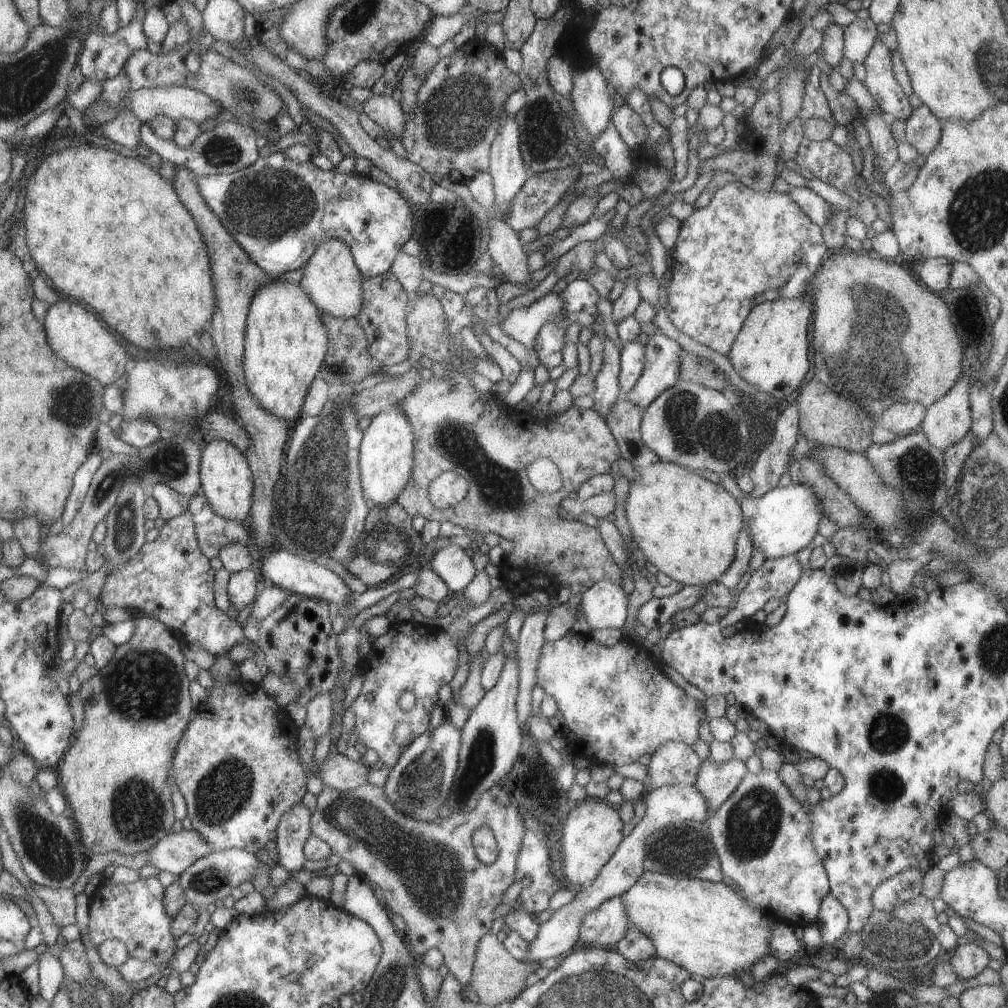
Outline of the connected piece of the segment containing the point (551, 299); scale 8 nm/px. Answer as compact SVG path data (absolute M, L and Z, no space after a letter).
M550 292L530 306L513 308L499 322L500 328L507 334L506 338L514 338L528 348L533 348L534 337L547 320L562 312L562 303L559 294Z

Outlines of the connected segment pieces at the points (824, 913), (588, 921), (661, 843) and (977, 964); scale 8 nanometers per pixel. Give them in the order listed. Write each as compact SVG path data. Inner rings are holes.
M831 894L826 895L821 902L816 924L820 927L823 942L827 948L839 939L848 928L849 914L842 903Z
M621 895L613 896L585 914L579 932L581 945L612 949L624 938L629 918Z
M686 821L669 824L648 835L645 840L645 871L674 876L677 879L706 879L720 882L723 872L707 822Z
M976 942L959 945L949 960L959 978L978 976L990 962L989 954Z

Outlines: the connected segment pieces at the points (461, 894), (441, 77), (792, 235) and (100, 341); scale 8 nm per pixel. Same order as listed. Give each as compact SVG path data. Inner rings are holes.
M366 783L361 787L349 790L339 791L329 786L324 785L322 792L316 795L317 802L314 811L311 814L310 830L311 834L323 840L331 849L332 853L337 854L340 858L350 862L355 868L355 872L359 873L370 885L379 886L384 894L386 900L386 907L388 910L399 914L407 924L407 931L404 934L409 950L415 957L421 957L430 949L438 949L443 954L443 963L448 968L449 973L458 979L459 984L463 988L464 995L466 988L471 985L471 976L473 973L473 964L476 958L476 947L478 941L483 934L490 933L490 927L494 920L494 909L501 904L503 893L505 890L515 882L515 866L517 863L518 851L521 847L522 837L524 834L523 820L521 814L518 812L518 807L514 806L508 798L508 794L498 785L494 785L489 791L486 791L480 798L478 806L474 807L469 813L452 813L448 817L436 817L431 821L423 821L416 817L411 817L402 812L402 809L397 809L394 803L386 796L385 790L382 787ZM480 827L486 827L493 832L497 845L499 846L497 859L492 864L484 864L475 853L472 835L473 832Z
M474 38L457 47L455 53L441 59L433 66L417 93L413 114L407 114L406 130L399 139L406 152L406 158L421 166L438 183L442 178L463 183L474 178L478 172L489 170L491 144L499 127L499 112L504 109L512 92L520 89L521 78L510 71L503 55L486 40Z
M740 181L736 183L728 183L720 187L708 206L694 208L693 213L684 221L681 222L678 238L676 239L675 252L672 256L673 278L668 286L666 314L677 330L688 334L688 336L704 344L708 348L712 348L716 352L728 357L731 351L731 346L734 344L735 338L738 336L744 321L753 306L756 306L764 301L775 301L778 299L802 299L806 297L806 287L811 283L814 274L820 268L822 261L830 254L830 250L825 243L821 226L818 226L808 215L794 204L788 193L777 193L770 191L755 191L753 188L742 184Z
M60 299L49 306L43 325L50 348L58 358L76 370L95 378L105 387L118 382L121 376L126 374L132 355L124 351L118 340L112 336L112 332L106 330L106 326L102 326L96 314L92 314L82 304L78 304L75 300Z

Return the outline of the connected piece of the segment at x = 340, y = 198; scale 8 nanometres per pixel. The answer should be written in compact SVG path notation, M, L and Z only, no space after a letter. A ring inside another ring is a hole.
M283 152L270 154L268 157L260 157L254 164L246 168L237 170L229 175L210 175L207 177L198 177L196 179L200 194L206 199L208 206L216 213L216 216L222 221L226 230L234 237L234 240L244 249L244 252L251 258L255 265L258 265L264 272L279 276L282 272L303 268L309 261L309 258L315 253L315 248L328 241L329 239L338 239L342 241L351 250L353 259L355 260L358 270L362 273L362 278L372 278L384 274L387 270L391 270L395 258L401 251L402 247L412 237L412 208L411 203L402 194L400 190L396 190L384 183L373 180L369 175L360 175L352 172L348 175L338 173L336 169L322 170L316 167L312 160L295 161L288 158Z

